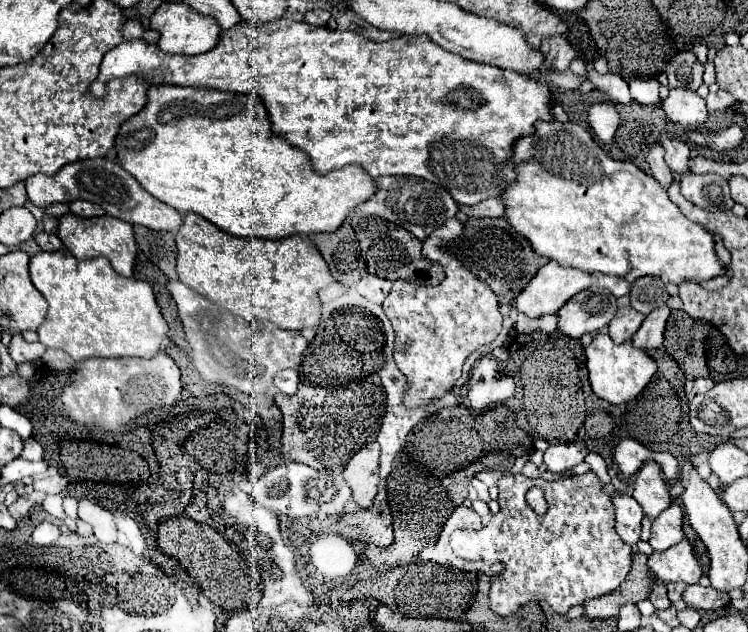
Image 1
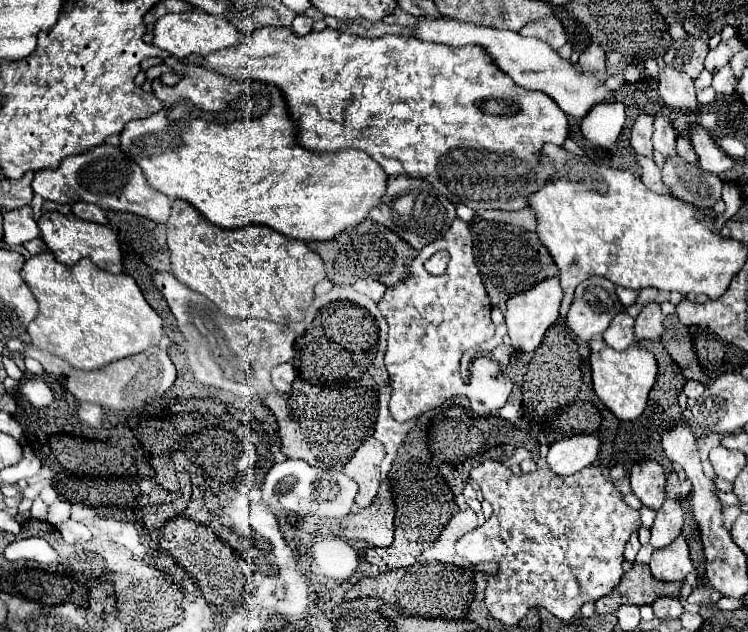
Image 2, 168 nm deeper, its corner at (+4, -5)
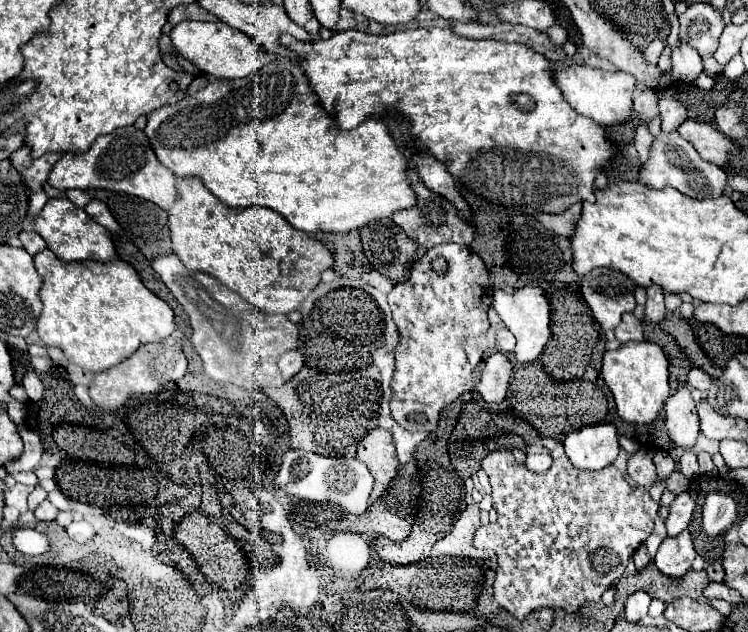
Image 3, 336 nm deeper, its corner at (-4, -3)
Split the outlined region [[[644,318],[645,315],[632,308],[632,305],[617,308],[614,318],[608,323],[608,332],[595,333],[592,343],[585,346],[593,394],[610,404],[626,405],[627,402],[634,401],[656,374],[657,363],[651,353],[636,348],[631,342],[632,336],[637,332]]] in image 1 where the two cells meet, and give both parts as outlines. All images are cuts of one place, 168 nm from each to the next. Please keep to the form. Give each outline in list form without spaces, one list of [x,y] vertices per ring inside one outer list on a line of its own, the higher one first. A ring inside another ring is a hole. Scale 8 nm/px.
[[[632,305],[617,308],[614,318],[607,327],[610,338],[617,344],[631,341],[644,318],[645,315],[632,308]]]
[[[608,332],[595,333],[593,337],[592,343],[585,346],[587,369],[593,394],[615,405],[626,405],[627,402],[634,401],[656,374],[657,363],[651,353],[636,348],[631,341],[617,344],[610,338]]]

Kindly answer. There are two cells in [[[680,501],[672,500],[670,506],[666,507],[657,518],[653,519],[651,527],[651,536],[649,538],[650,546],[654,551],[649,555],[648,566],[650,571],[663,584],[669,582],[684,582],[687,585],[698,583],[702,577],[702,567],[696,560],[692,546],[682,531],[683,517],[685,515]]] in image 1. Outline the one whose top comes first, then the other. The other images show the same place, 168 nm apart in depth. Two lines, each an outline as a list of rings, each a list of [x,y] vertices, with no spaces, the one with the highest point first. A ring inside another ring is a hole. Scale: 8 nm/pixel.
[[[672,500],[670,506],[666,507],[657,518],[653,519],[649,543],[654,551],[667,550],[667,548],[680,543],[685,538],[682,531],[685,514],[680,501]]]
[[[686,538],[662,552],[653,551],[647,562],[661,583],[684,582],[687,585],[698,583],[702,577],[702,567],[698,563]]]

